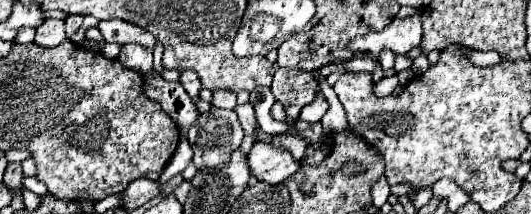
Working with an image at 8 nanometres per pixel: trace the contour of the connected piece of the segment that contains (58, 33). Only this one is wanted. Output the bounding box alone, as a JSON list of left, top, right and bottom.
[36,18,64,48]

